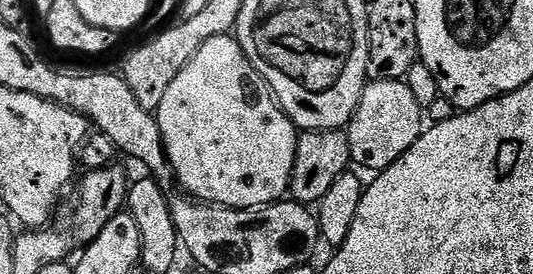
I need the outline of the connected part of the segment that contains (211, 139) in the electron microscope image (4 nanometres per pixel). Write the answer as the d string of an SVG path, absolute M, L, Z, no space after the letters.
M232 35L214 37L194 53L154 114L164 138L168 163L186 190L183 192L191 198L248 211L267 203L279 203L289 194L298 128L276 102L268 80L257 71L242 44Z

